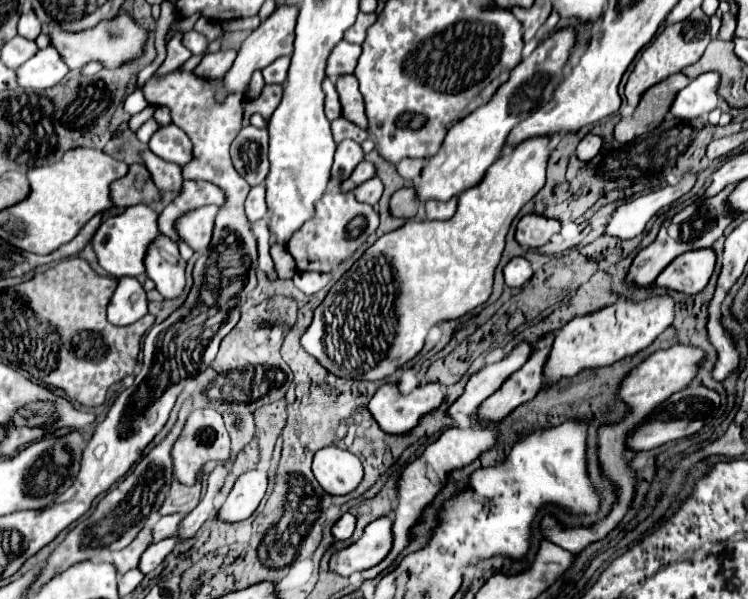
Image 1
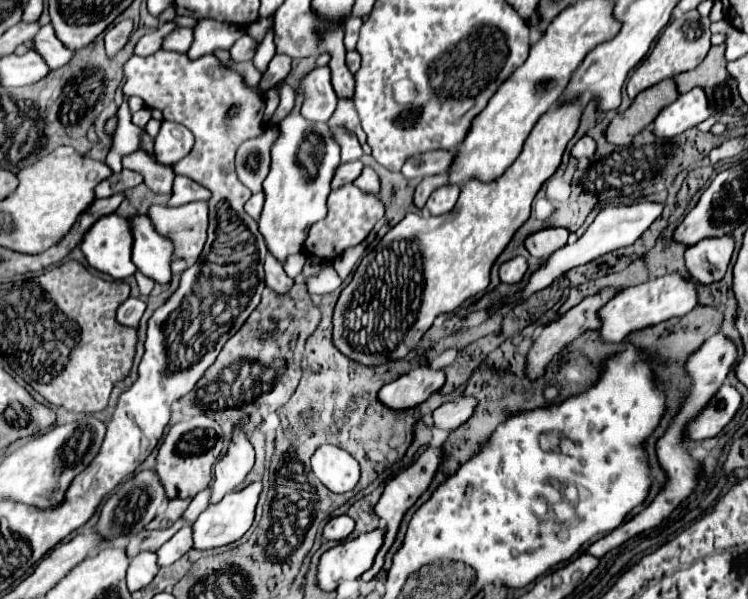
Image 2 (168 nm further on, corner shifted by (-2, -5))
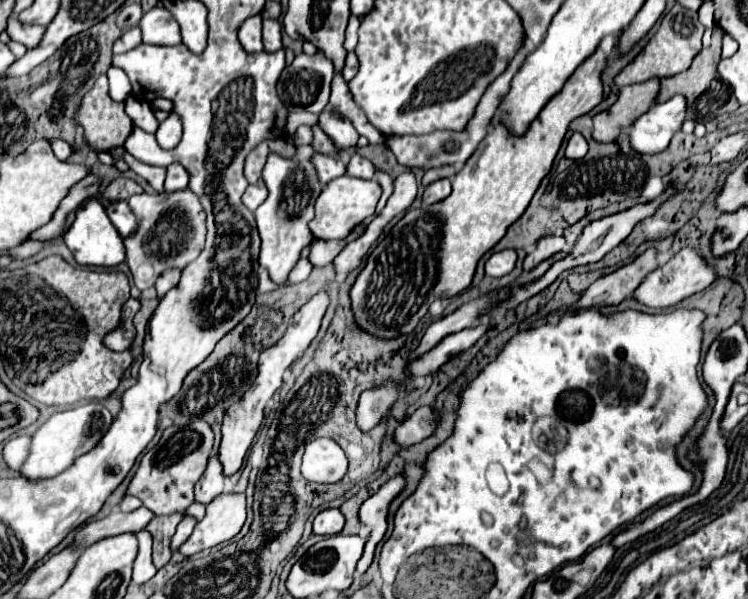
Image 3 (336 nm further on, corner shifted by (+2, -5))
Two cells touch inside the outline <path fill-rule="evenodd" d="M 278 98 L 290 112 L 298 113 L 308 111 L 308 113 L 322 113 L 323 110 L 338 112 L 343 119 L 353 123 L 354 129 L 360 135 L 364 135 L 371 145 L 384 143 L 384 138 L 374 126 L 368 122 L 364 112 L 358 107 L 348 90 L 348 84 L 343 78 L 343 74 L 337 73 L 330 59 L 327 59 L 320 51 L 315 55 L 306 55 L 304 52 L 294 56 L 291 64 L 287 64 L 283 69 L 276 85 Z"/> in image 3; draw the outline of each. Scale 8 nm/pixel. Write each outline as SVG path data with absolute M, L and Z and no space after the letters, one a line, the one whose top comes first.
M320 51L315 55L306 55L304 52L294 56L291 64L287 64L277 81L276 89L278 98L290 112L298 113L308 111L308 113L322 113L325 110L331 96L331 83L335 75L332 61L327 59Z
M335 72L331 83L331 96L325 108L327 111L338 112L343 119L353 123L354 129L360 135L364 135L371 145L384 143L384 138L374 126L368 122L364 112L358 107L348 90L348 84L343 74Z

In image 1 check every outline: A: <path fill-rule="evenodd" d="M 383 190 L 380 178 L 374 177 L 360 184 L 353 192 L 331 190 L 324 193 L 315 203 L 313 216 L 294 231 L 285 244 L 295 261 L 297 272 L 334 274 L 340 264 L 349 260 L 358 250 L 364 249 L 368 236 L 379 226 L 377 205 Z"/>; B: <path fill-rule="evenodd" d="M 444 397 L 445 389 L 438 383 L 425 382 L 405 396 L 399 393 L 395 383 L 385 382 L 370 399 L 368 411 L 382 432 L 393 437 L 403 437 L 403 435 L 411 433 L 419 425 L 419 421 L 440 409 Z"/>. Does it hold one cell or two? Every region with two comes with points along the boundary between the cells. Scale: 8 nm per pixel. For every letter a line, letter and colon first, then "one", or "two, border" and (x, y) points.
A: two, border (353, 192), (353, 196), (357, 201), (376, 208)
B: one

